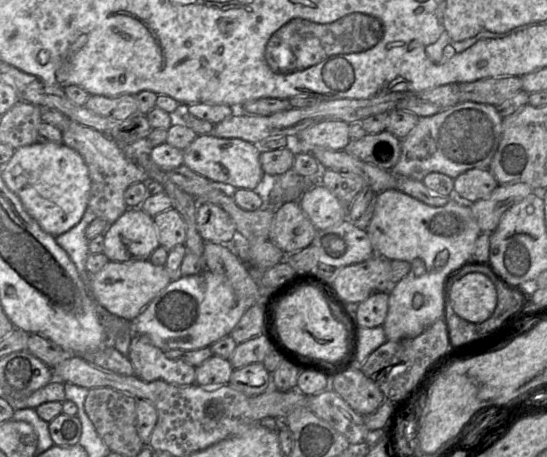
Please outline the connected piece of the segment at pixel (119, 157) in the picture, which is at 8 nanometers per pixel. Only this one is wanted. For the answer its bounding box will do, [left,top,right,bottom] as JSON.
[61,121,149,225]

